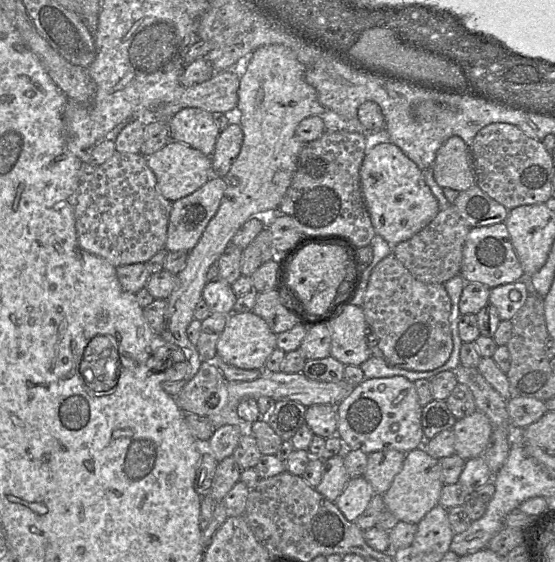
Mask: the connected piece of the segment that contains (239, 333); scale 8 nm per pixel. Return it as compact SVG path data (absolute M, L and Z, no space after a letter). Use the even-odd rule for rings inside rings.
M253 312L231 313L217 342L217 359L236 368L263 370L272 352L277 348L277 335L264 319Z

